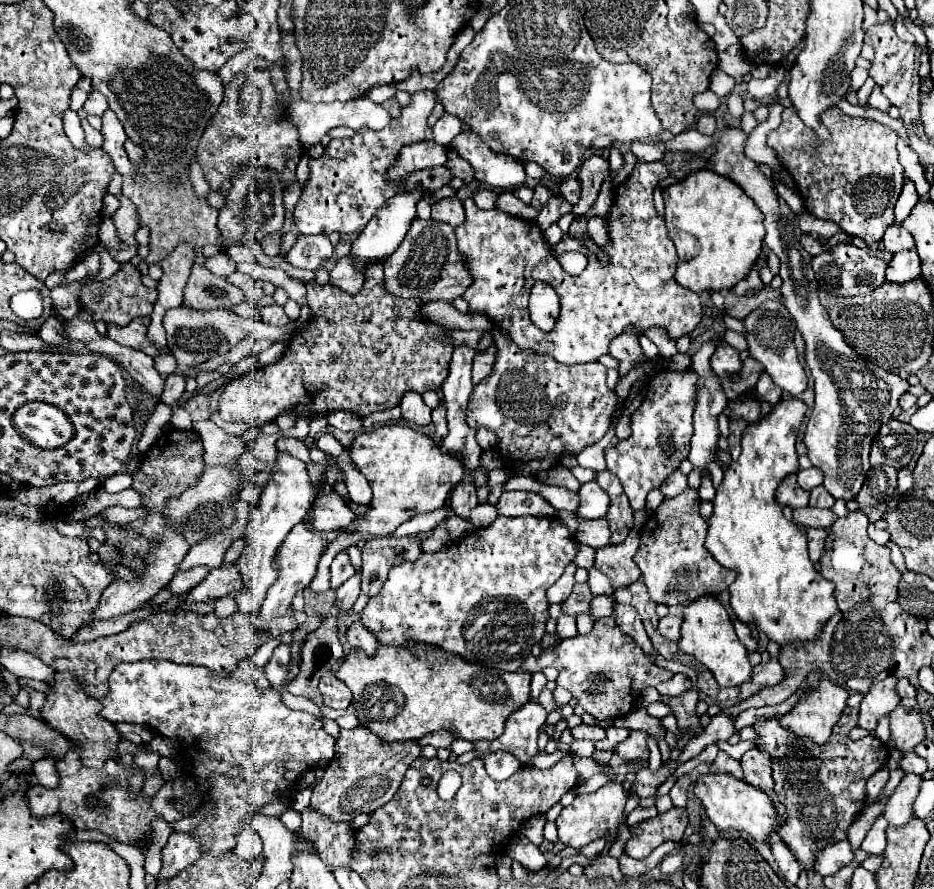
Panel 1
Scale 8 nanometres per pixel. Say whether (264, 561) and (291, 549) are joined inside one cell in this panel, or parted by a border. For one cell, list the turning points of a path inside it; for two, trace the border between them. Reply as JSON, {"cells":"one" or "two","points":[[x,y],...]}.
{"cells":"two","points":[[270,588],[278,578],[279,566],[277,566],[276,560],[279,548],[286,540],[288,533],[300,523]]}

